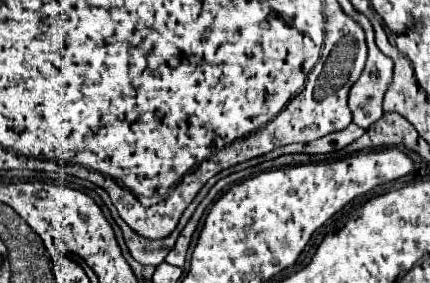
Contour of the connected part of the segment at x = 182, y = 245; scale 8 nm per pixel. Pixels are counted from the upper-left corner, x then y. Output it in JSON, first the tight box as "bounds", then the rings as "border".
{"bounds":[166,212,202,266],"border":[[[196,212],[192,218],[190,218],[190,222],[186,224],[186,228],[182,230],[182,234],[180,234],[180,238],[176,240],[176,246],[170,250],[170,254],[166,256],[166,262],[168,264],[174,264],[174,266],[184,266],[184,262],[186,262],[186,252],[188,252],[188,246],[190,246],[190,240],[192,240],[192,234],[194,234],[194,230],[196,230],[196,226],[198,226],[198,220],[200,220],[200,216],[202,216],[202,212]]]}

